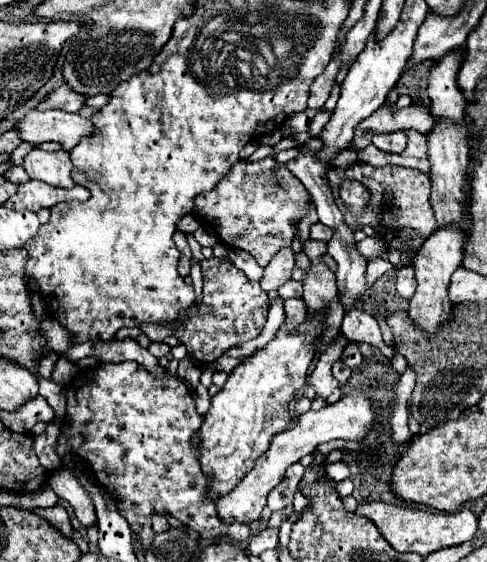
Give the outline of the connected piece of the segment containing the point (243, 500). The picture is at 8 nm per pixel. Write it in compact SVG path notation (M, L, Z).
M354 387L340 401L330 403L320 411L310 409L310 411L302 413L298 423L292 429L286 429L286 431L274 435L268 451L256 459L252 471L246 473L244 479L228 495L222 495L216 501L220 519L224 523L238 521L238 523L246 523L246 525L256 521L266 505L268 493L284 479L284 471L292 463L298 463L306 453L312 453L312 449L316 449L320 443L326 443L330 439L364 439L374 427L374 415L376 413L372 407L372 399L358 387Z

